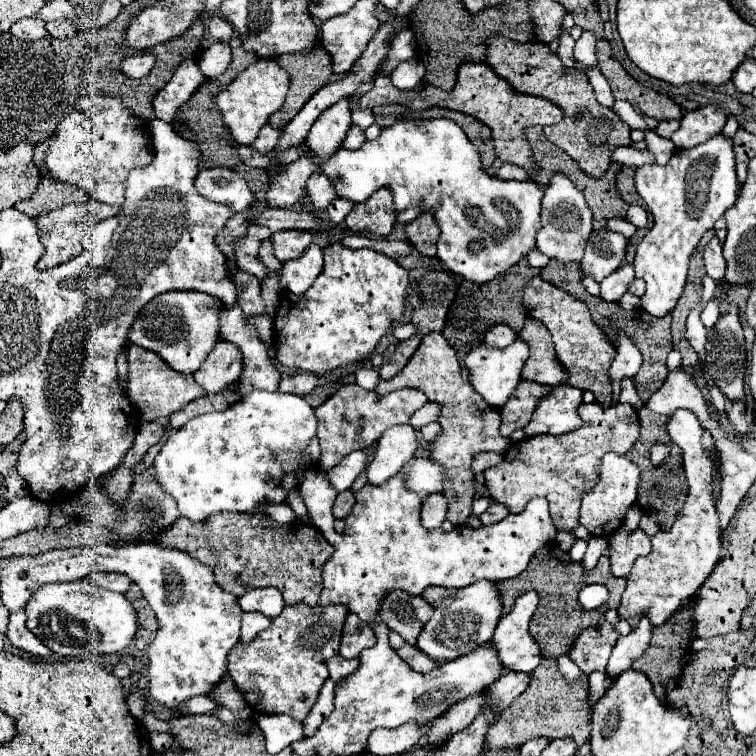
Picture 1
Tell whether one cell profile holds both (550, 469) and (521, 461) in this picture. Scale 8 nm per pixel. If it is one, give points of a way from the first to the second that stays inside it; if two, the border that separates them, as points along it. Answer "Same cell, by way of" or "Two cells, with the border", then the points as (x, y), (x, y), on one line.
Same cell, by way of (532, 470)

